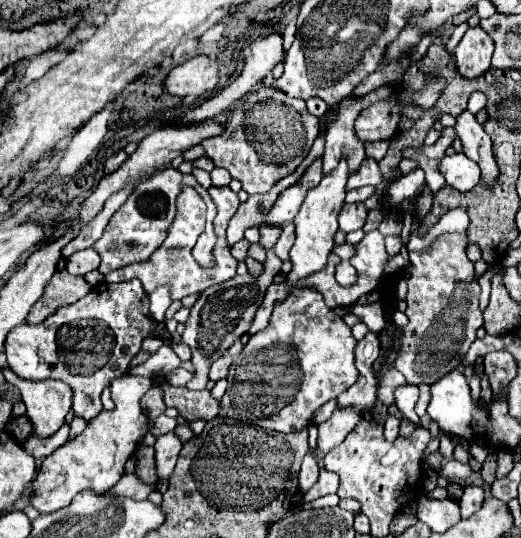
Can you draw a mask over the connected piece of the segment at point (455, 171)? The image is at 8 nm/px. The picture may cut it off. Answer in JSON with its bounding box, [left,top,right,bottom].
[440,154,480,192]

